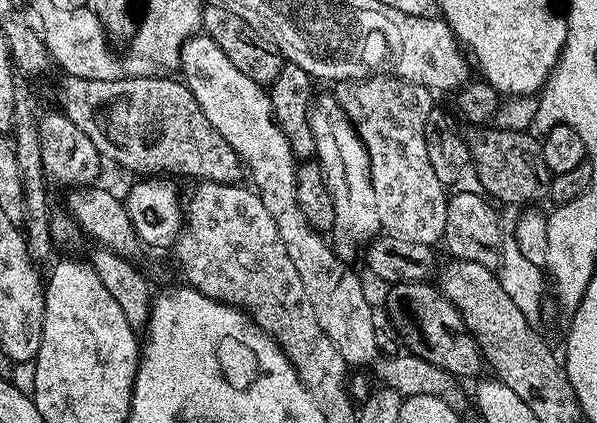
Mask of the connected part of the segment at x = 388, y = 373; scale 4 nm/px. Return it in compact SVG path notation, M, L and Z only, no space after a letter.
M205 34L193 35L183 43L180 47L178 68L180 72L183 72L183 74L181 73L183 81L196 96L201 110L204 110L205 117L232 146L232 150L242 161L248 176L254 179L252 187L264 202L268 214L272 214L272 218L276 218L276 230L280 230L280 238L284 238L288 258L292 258L297 272L300 273L300 279L304 282L304 290L308 290L308 298L316 310L316 318L320 318L320 327L324 329L324 334L328 334L328 338L332 338L332 342L346 359L347 365L370 364L375 359L374 372L382 379L379 381L385 387L396 390L402 397L419 396L426 392L429 396L439 396L441 400L449 404L461 405L462 388L458 385L461 383L453 374L446 372L440 366L413 354L378 356L378 336L374 333L374 316L369 312L370 304L366 301L366 292L362 289L361 278L337 256L339 253L333 247L330 249L322 241L325 240L323 233L316 231L307 222L296 202L296 157L294 151L288 146L286 134L274 121L269 91L263 85L252 82L252 78L248 78L248 74L240 74L240 70L236 70L236 66L232 66L232 62L228 62L228 54L224 54L224 50L220 50L220 46L216 46L216 42L212 42L212 38Z

